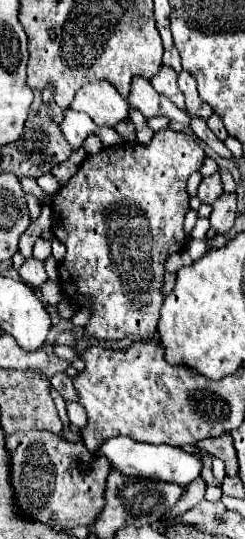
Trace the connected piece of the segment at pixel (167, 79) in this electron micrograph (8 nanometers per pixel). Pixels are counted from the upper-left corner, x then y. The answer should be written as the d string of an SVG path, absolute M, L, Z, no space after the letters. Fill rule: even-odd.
M162 65L162 69L160 69L152 79L150 79L150 83L152 83L152 87L154 87L156 91L160 91L160 93L162 93L162 85L172 85L172 89L174 89L174 85L176 85L176 97L184 97L182 91L178 89L176 79L178 79L178 75L174 73L174 69Z

